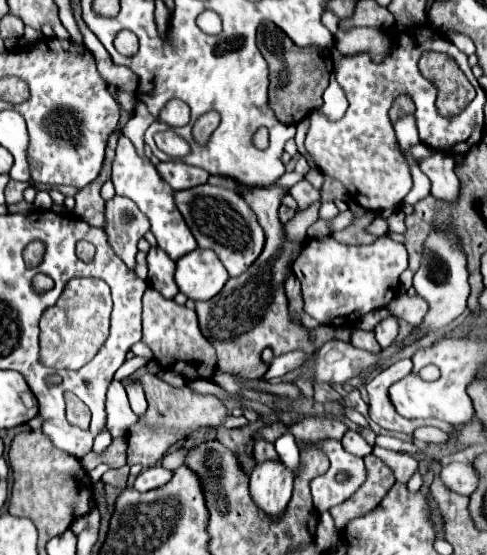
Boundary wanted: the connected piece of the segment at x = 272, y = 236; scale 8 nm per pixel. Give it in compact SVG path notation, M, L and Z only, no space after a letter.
M254 188L244 194L244 200L256 212L260 226L266 234L266 244L256 258L256 262L240 274L240 278L230 278L220 294L216 294L208 302L196 302L198 322L204 338L214 346L218 356L218 368L224 372L238 372L244 378L262 378L268 370L268 362L262 360L262 352L266 348L272 350L274 356L288 354L292 350L302 350L312 354L328 340L350 340L350 328L330 328L318 326L314 330L306 330L298 322L292 320L288 312L288 298L284 292L284 282L292 274L292 262L300 256L302 242L292 242L286 238L282 222L278 218L278 206L286 190L282 188Z

